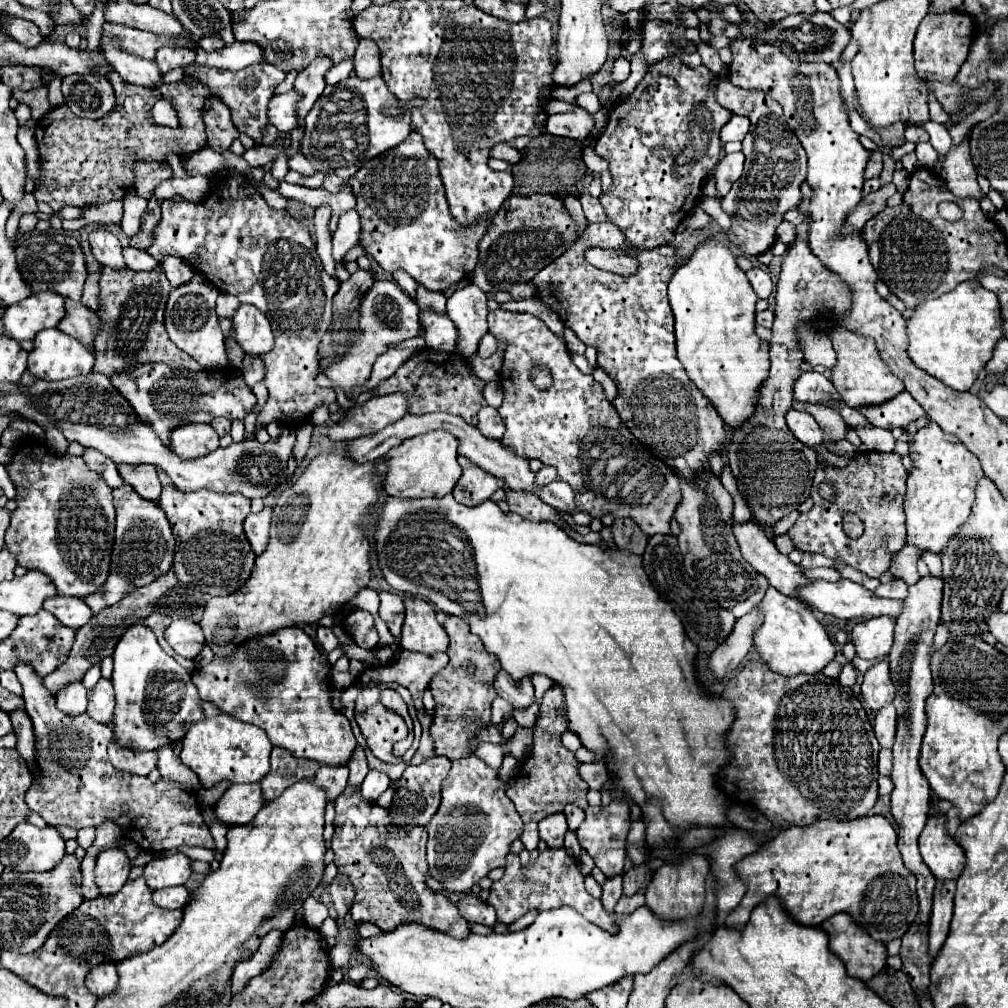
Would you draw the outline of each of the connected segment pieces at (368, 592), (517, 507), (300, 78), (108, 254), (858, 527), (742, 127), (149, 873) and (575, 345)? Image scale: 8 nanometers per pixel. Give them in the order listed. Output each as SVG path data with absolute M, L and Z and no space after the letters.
M365 589L365 591L361 591L353 601L351 601L351 605L353 607L357 607L357 609L365 609L365 611L369 611L373 617L377 615L377 609L379 609L379 595L377 595L377 591L373 591L373 589Z
M505 489L507 497L507 505L513 513L529 519L529 521L553 521L555 525L561 527L561 519L555 511L549 511L549 507L537 497L537 495L529 495L525 491L513 491L513 489Z
M317 57L305 71L301 71L295 77L293 89L301 95L301 99L295 105L295 117L297 117L297 127L305 129L305 117L315 105L315 101L321 97L321 91L325 89L325 79L323 75L331 69L329 59Z
M103 227L93 229L89 233L89 245L91 245L91 251L93 251L95 259L103 267L117 267L117 269L125 267L119 239L111 231L107 231Z
M845 513L845 517L843 517L843 531L845 531L847 537L857 539L857 537L861 537L863 523L857 519L857 515L853 515L853 513Z
M733 115L731 121L727 125L723 125L723 129L721 129L721 141L723 143L743 141L747 133L749 133L749 119L745 119L741 115Z
M175 853L175 855L169 855L165 859L153 859L143 869L141 877L155 891L155 889L163 889L163 887L185 885L189 875L191 875L189 859L183 853Z
M565 329L565 343L571 353L579 353L579 355L585 353L585 345L575 335L571 335L571 331L567 331L567 329Z

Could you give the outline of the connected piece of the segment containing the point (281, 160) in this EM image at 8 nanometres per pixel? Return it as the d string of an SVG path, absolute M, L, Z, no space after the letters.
M285 155L277 157L277 159L273 161L273 169L271 169L271 175L273 175L275 179L283 181L283 177L285 177L285 173L287 173L287 171L289 171L289 167L287 167L287 157L285 157Z

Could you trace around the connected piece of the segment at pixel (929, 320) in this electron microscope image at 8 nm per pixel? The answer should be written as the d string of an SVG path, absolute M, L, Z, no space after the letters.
M975 279L959 283L953 291L925 301L907 321L909 355L917 367L937 377L957 391L969 391L987 361L993 357L997 341L1003 337L1001 307L995 293L979 289Z

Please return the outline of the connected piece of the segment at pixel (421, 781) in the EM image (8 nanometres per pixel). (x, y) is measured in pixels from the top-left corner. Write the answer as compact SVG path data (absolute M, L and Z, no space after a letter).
M431 757L421 765L409 765L399 779L399 791L395 793L391 811L407 811L411 817L421 817L421 825L427 825L435 815L441 803L441 781L451 769L451 761L447 757Z

